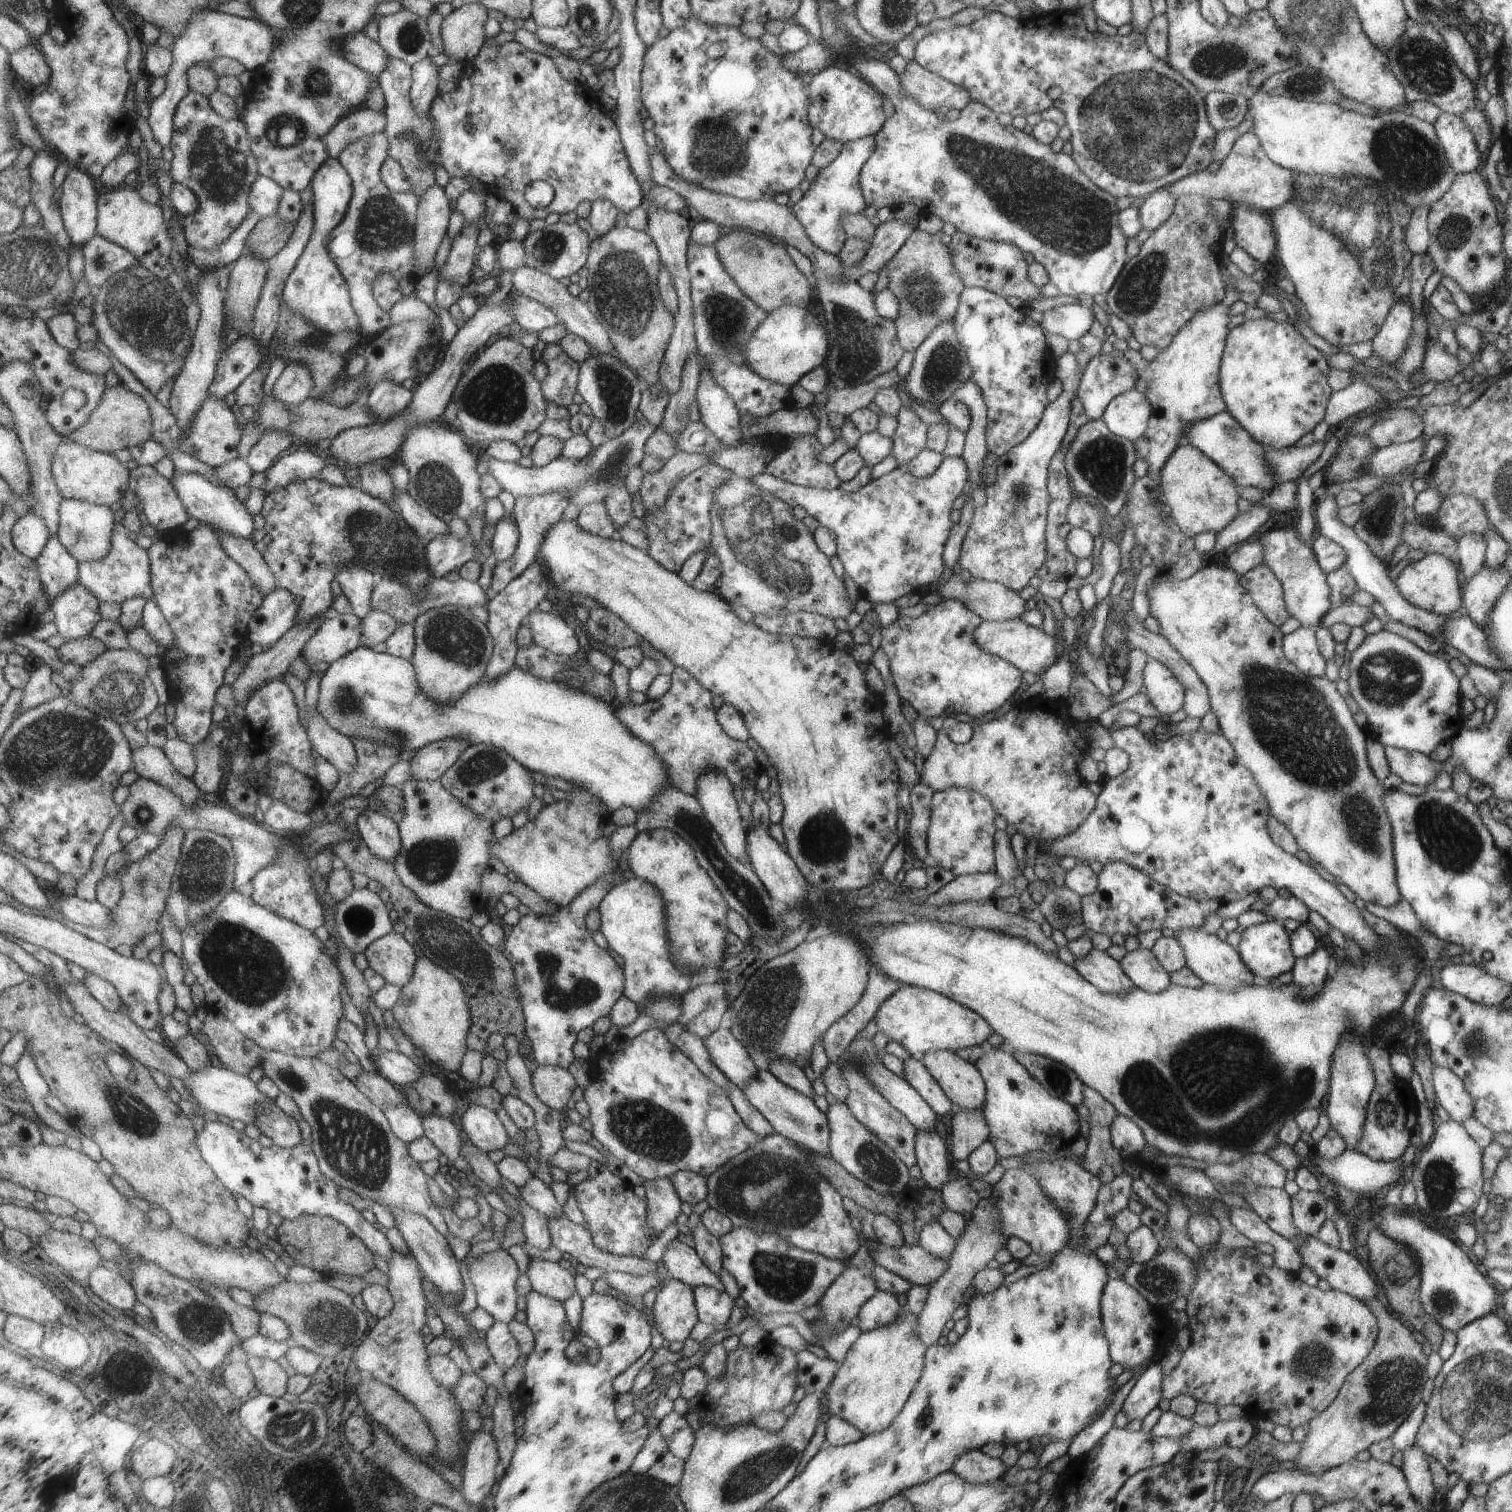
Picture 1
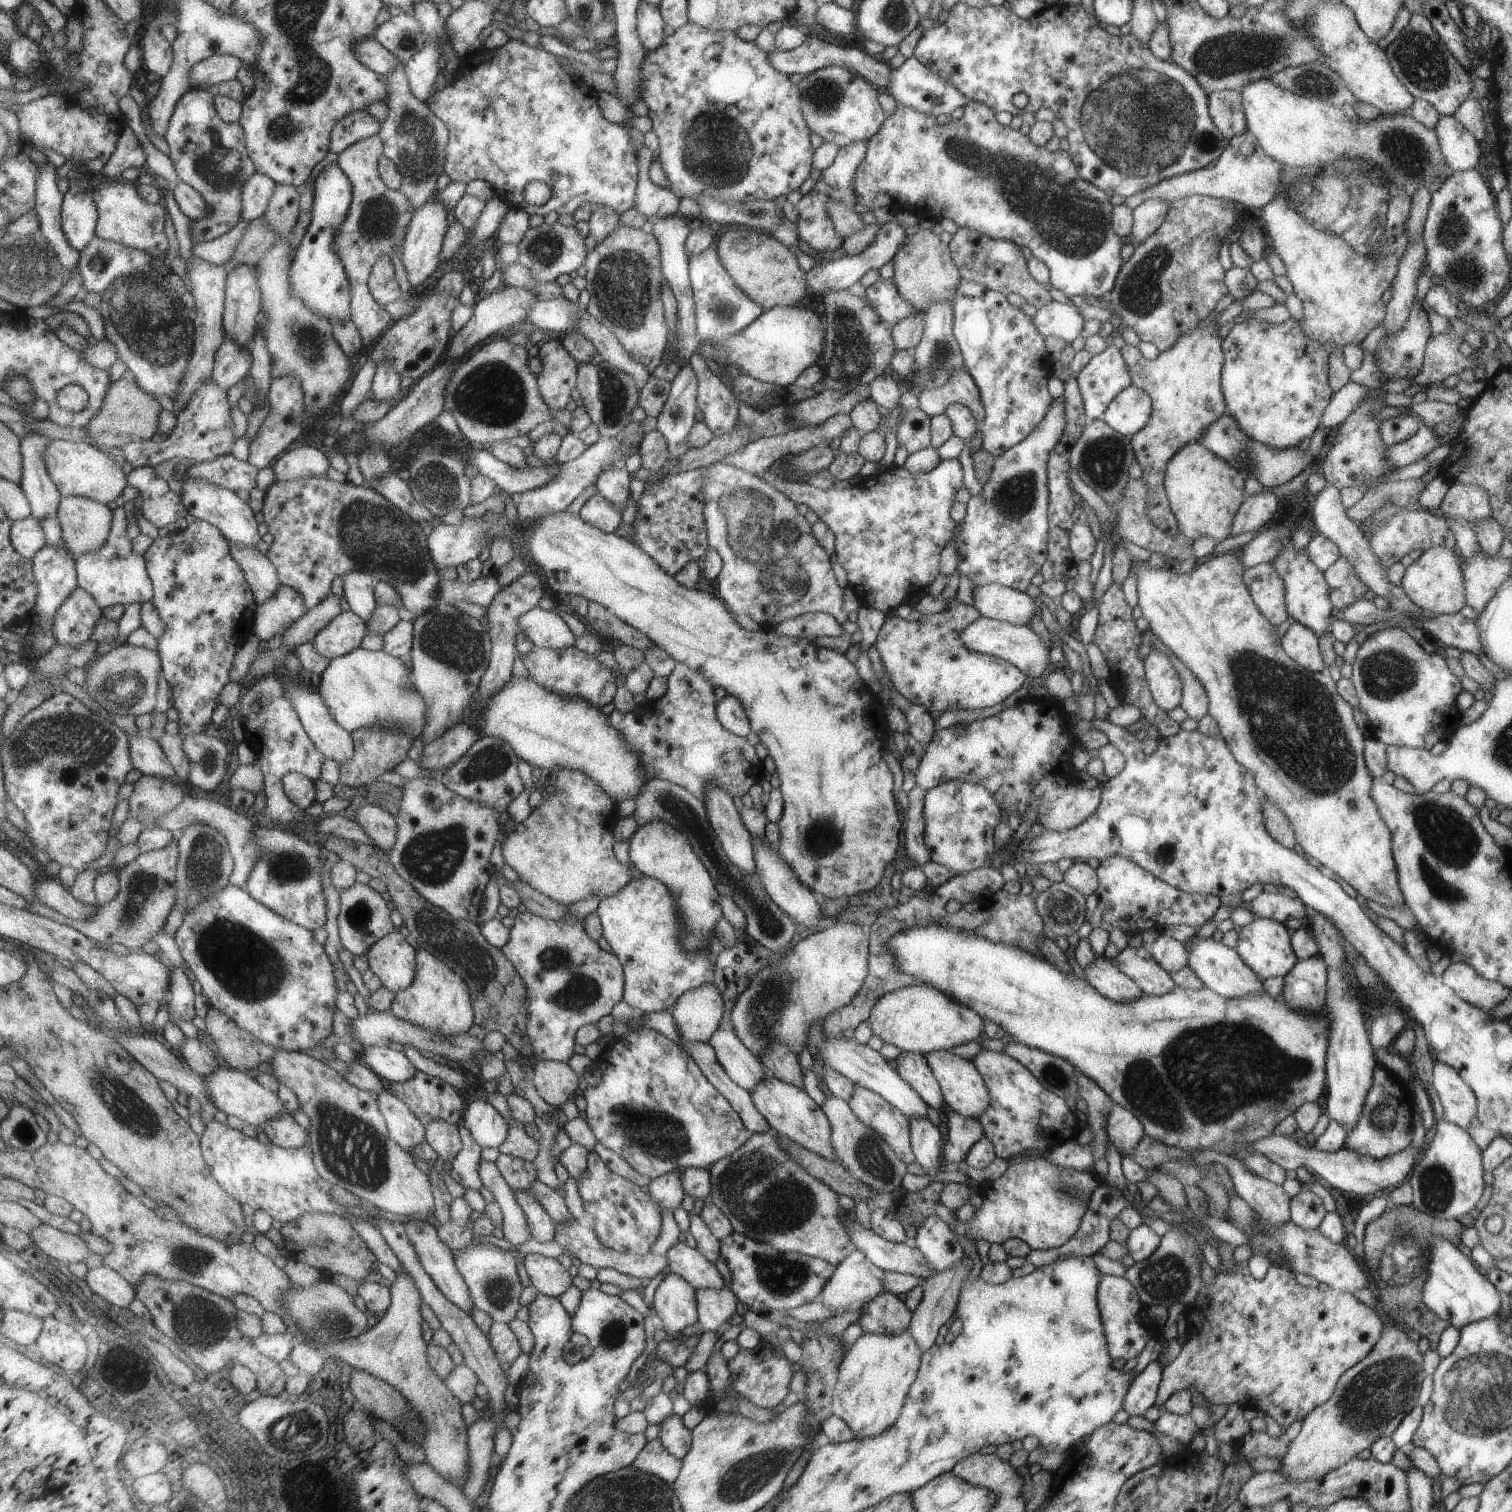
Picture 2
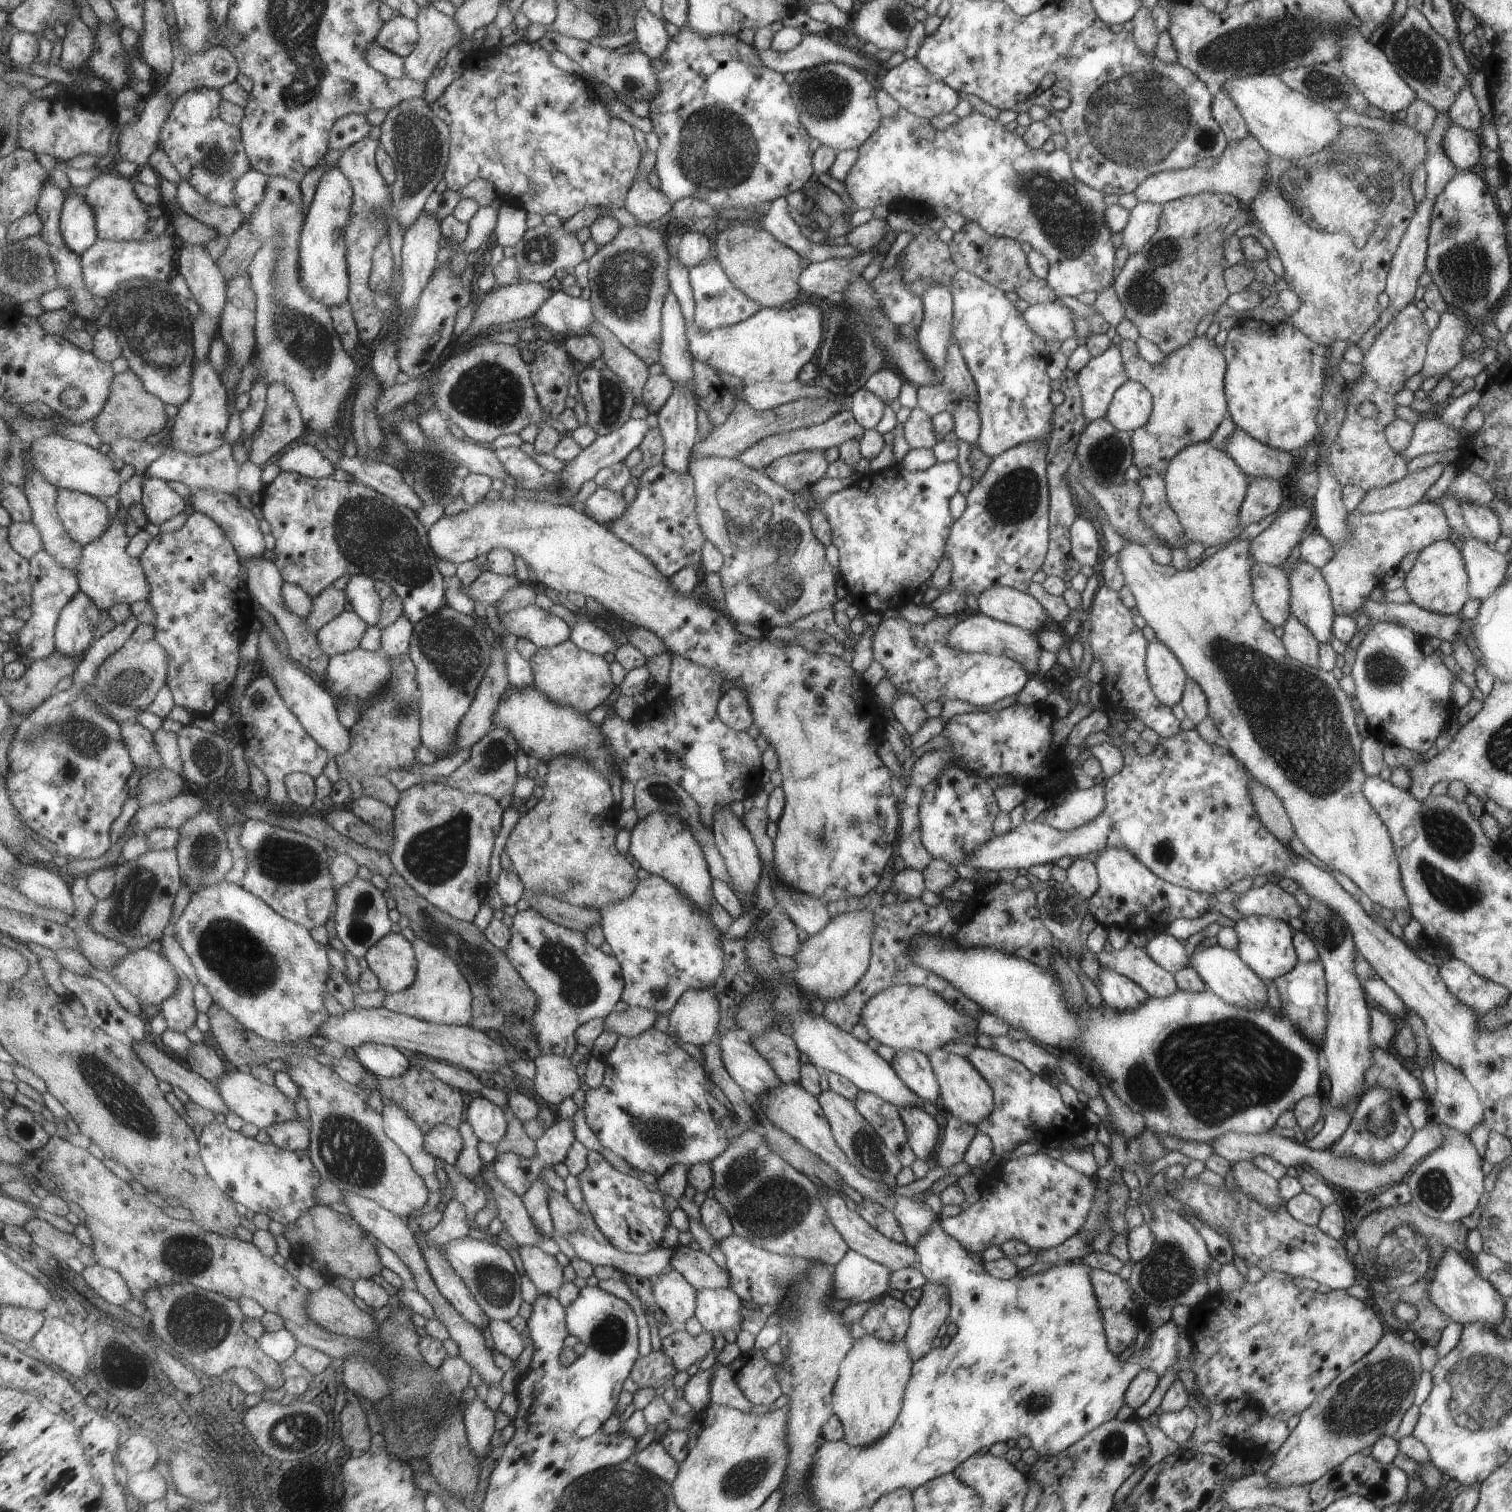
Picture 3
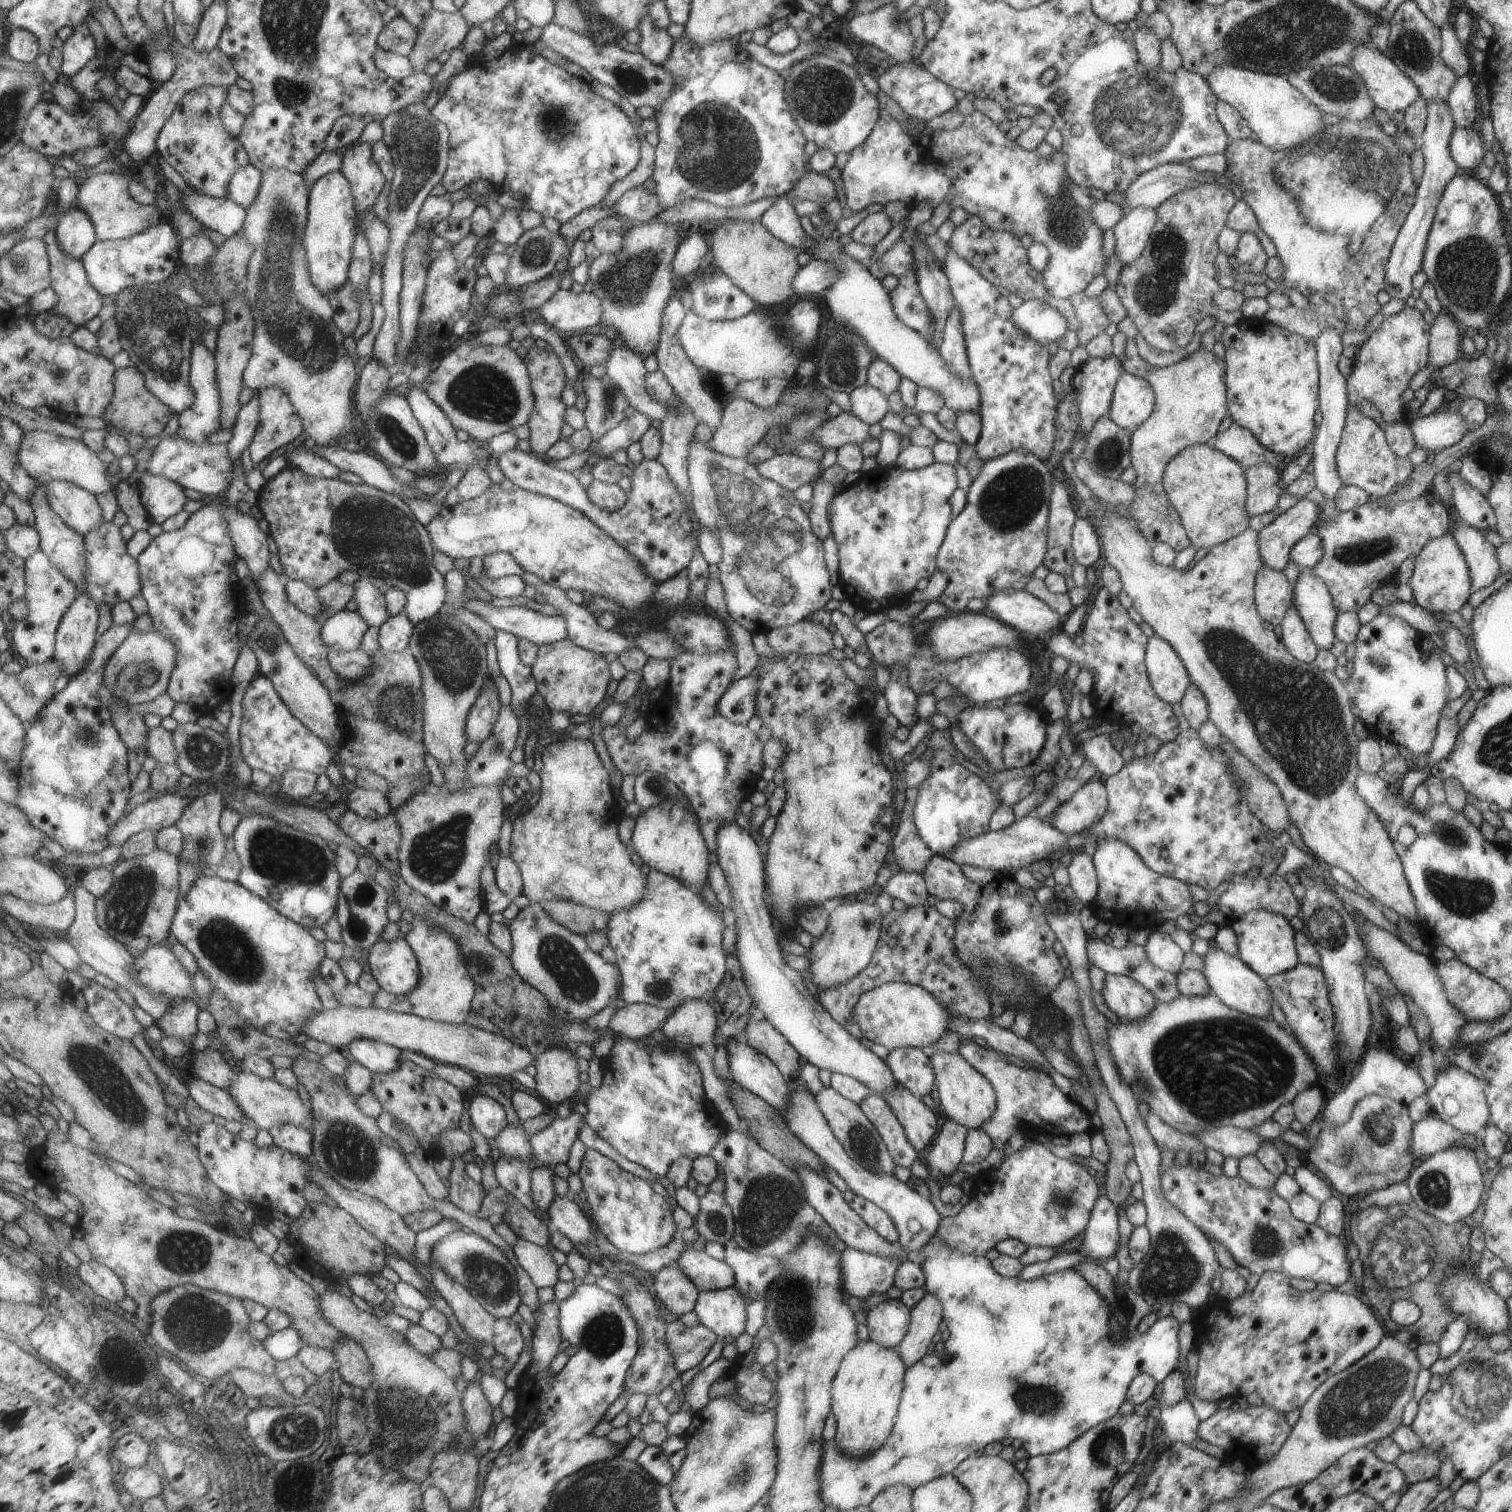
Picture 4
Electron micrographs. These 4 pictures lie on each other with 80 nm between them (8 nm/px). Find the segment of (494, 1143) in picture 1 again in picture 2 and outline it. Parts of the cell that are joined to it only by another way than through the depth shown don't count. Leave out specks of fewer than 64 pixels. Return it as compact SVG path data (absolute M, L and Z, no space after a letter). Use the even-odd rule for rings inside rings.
M487 1100L471 1102L464 1114L464 1123L482 1148L499 1149L509 1137L509 1123Z

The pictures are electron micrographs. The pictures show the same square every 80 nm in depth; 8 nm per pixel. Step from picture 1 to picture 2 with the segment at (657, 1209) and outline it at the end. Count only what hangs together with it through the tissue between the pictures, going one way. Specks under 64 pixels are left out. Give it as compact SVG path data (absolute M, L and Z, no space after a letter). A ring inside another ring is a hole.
M679 1170L667 1172L647 1184L647 1190L651 1198L655 1198L659 1204L659 1213L663 1210L675 1210L680 1207L685 1192L681 1190Z

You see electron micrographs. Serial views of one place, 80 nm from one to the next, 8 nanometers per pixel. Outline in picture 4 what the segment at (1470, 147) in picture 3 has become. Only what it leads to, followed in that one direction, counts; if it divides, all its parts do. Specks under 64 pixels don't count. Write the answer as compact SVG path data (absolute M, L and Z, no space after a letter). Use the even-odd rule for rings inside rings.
M1455 127L1448 142L1453 162L1460 172L1471 173L1483 158L1484 144L1477 127Z

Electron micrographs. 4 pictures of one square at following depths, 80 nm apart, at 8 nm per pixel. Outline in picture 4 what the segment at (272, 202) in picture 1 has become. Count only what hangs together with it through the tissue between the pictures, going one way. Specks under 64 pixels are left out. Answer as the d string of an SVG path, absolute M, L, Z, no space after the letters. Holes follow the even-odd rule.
M249 164L240 168L229 183L230 197L248 209L260 195L264 172Z

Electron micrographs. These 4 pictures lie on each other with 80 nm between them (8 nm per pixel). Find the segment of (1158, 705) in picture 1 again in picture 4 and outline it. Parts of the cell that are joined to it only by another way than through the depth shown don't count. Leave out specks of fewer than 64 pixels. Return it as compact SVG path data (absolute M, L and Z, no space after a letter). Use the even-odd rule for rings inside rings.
M1154 634L1147 639L1144 663L1153 692L1162 701L1178 705L1190 678L1173 648Z

